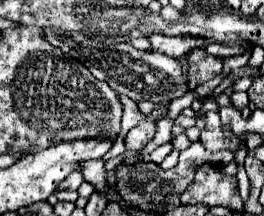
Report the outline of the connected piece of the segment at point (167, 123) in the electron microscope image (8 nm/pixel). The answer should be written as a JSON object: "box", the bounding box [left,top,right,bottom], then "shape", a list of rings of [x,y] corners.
{"box":[141,114,173,156],"shape":[[[163,114],[160,119],[157,121],[157,129],[155,138],[141,150],[141,154],[143,156],[149,156],[155,148],[161,146],[161,144],[165,144],[169,138],[171,138],[171,126],[173,126],[173,118],[169,118],[167,114]]]}

